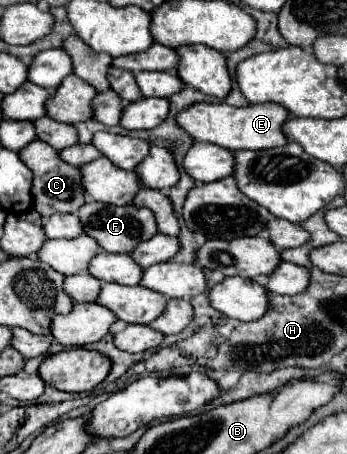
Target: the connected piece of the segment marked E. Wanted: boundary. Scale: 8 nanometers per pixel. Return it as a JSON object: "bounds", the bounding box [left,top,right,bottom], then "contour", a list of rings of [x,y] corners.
{"bounds":[178,104,290,150],"contour":[[[192,104],[178,114],[178,124],[196,140],[216,146],[256,146],[254,150],[266,150],[284,146],[288,140],[282,132],[282,124],[290,118],[290,112],[278,104],[250,104],[234,108],[228,104]]]}

